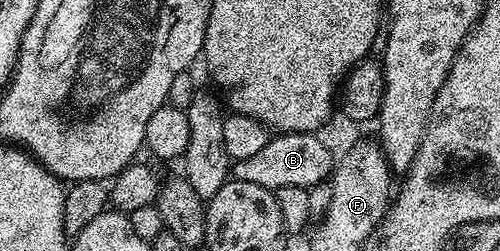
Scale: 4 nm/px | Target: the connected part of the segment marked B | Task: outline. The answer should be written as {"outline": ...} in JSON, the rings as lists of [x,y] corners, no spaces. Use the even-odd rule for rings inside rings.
{"outline":[[[288,131],[268,138],[265,149],[253,157],[232,162],[230,178],[261,185],[267,191],[277,192],[286,187],[312,188],[324,182],[333,171],[333,152],[318,134],[310,131]]]}

